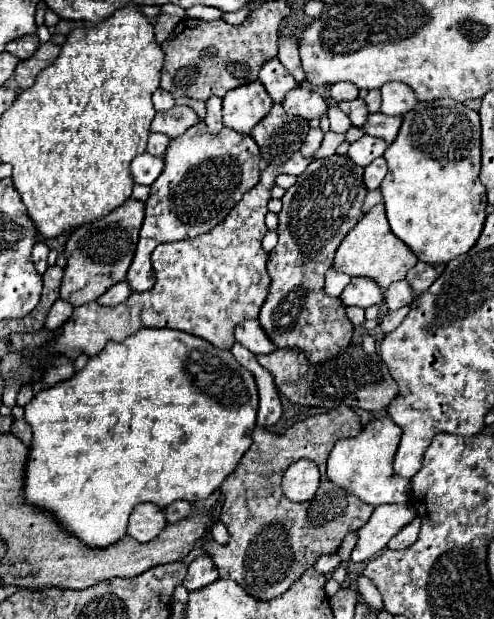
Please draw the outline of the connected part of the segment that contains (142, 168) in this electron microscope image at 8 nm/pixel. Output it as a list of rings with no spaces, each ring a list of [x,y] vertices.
[[[145,152],[131,162],[131,176],[135,184],[151,186],[155,178],[161,174],[161,170],[163,170],[163,156],[151,156]]]

